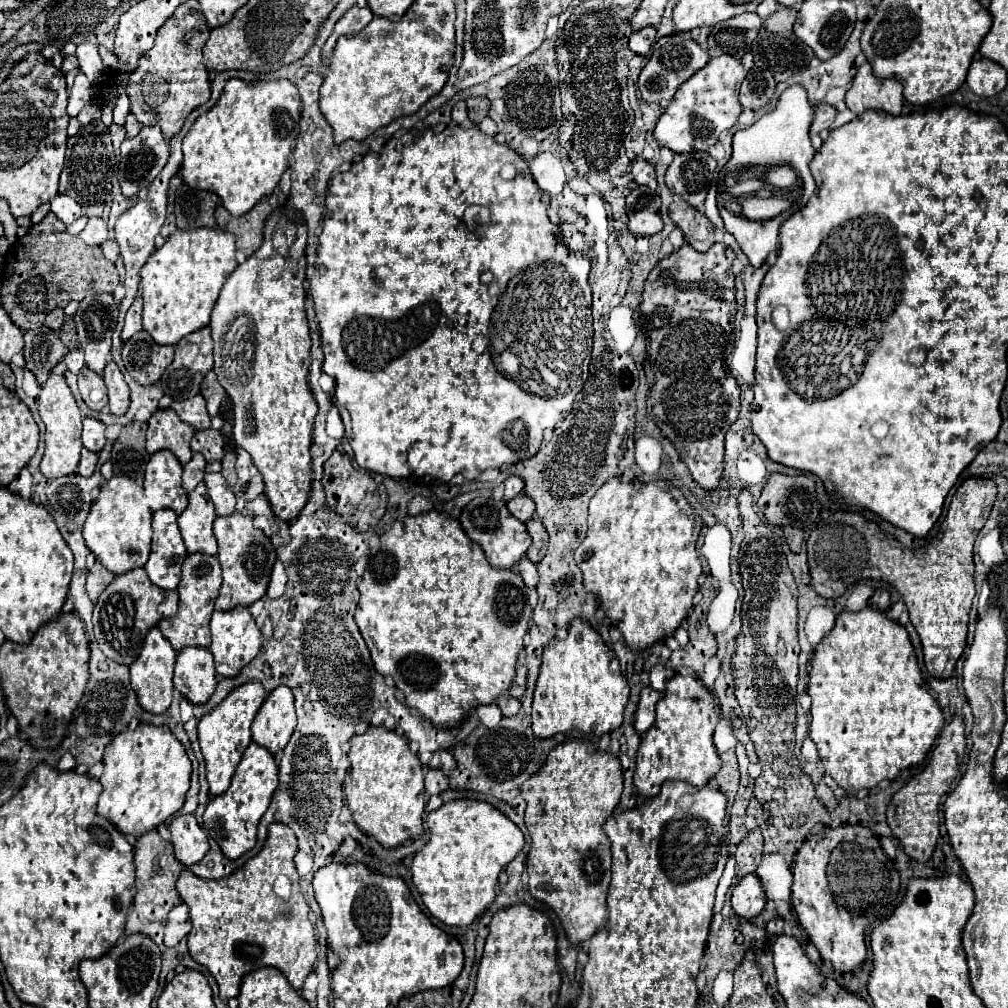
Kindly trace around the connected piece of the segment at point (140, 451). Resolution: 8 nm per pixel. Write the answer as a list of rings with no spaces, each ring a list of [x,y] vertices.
[[[131,422],[127,424],[119,438],[113,444],[113,472],[133,478],[135,482],[143,482],[143,472],[149,462],[149,454],[145,450],[145,422]]]

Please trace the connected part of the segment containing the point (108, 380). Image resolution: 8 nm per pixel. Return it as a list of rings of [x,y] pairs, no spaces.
[[[109,362],[105,372],[103,372],[103,380],[107,386],[107,394],[109,394],[109,410],[115,416],[123,416],[129,408],[129,388],[123,380],[121,370],[117,368],[115,362]]]

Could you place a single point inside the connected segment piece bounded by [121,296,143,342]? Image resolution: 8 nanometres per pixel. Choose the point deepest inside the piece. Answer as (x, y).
(133, 319)

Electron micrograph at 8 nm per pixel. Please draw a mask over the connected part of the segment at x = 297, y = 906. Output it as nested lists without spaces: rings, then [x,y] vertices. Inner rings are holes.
[[[271,824],[267,840],[257,856],[225,880],[201,880],[185,870],[177,880],[177,892],[189,906],[191,932],[189,954],[205,966],[219,984],[223,1002],[239,994],[241,980],[253,970],[273,966],[299,990],[313,972],[317,960],[315,928],[309,922],[309,906],[299,888],[299,874],[293,864],[297,838],[285,824]]]

